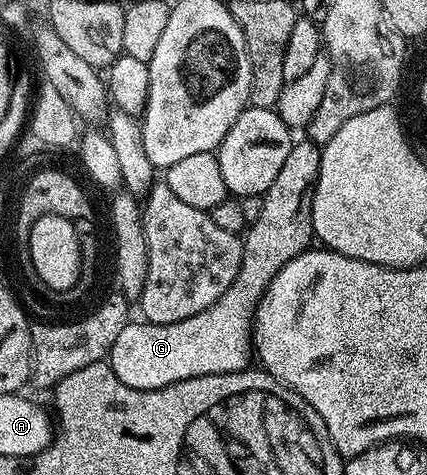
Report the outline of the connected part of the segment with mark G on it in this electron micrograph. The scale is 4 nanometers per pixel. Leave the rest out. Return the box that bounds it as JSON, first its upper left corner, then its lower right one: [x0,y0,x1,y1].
[109,140,320,390]

